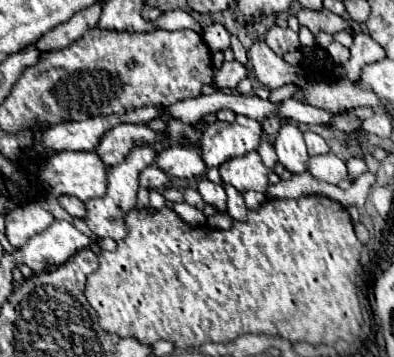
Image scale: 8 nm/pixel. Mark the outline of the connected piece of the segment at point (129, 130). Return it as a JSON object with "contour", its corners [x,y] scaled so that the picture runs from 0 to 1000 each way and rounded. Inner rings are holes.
{"contour":[[[338,347],[292,353],[282,370],[272,370],[261,381],[261,392],[241,415],[241,426],[256,437],[256,448],[272,465],[292,465],[317,448],[322,426],[332,426],[332,415],[343,415],[343,403],[353,403],[353,392],[383,392],[383,381],[393,381],[393,370],[398,364],[383,364],[373,353],[338,353]]]}

